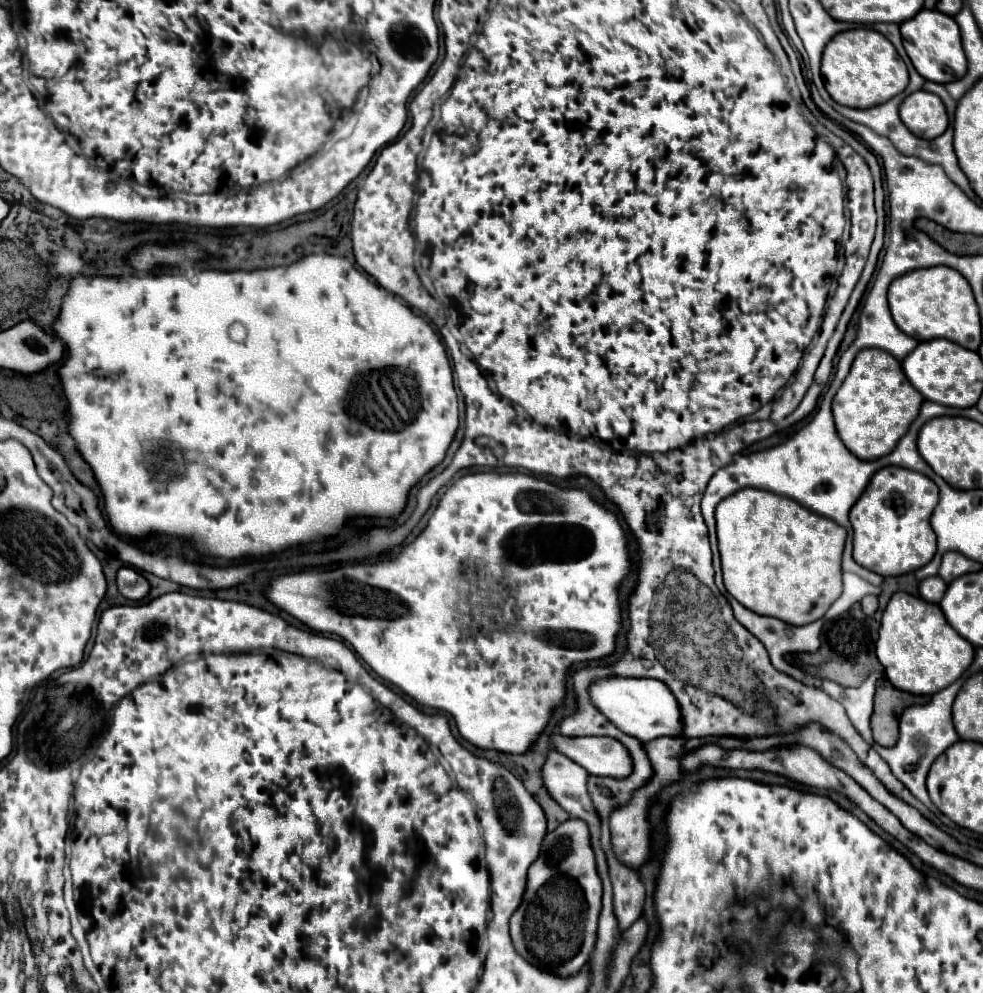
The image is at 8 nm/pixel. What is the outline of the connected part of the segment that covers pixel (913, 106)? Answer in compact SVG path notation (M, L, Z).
M925 90L909 94L899 108L899 116L911 134L925 140L941 136L949 126L943 102Z

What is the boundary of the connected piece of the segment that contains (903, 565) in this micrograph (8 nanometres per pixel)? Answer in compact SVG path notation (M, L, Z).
M901 466L881 468L849 512L855 532L853 558L881 576L899 576L931 562L937 550L937 540L929 518L937 500L939 490L925 474Z

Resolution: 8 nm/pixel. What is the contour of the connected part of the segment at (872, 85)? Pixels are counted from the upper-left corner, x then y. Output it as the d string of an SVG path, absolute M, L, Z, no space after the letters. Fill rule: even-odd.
M857 28L837 34L837 38L833 38L829 46L825 46L821 74L829 96L837 104L851 108L871 108L883 104L903 92L909 82L907 66L897 54L895 46L881 32L869 28Z

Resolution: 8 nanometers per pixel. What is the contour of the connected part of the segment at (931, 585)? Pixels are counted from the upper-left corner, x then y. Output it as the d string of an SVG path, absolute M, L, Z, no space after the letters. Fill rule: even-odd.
M931 576L931 578L925 578L921 584L919 584L919 592L921 592L921 598L927 600L927 602L939 602L943 598L947 590L947 584L941 582L939 576Z

